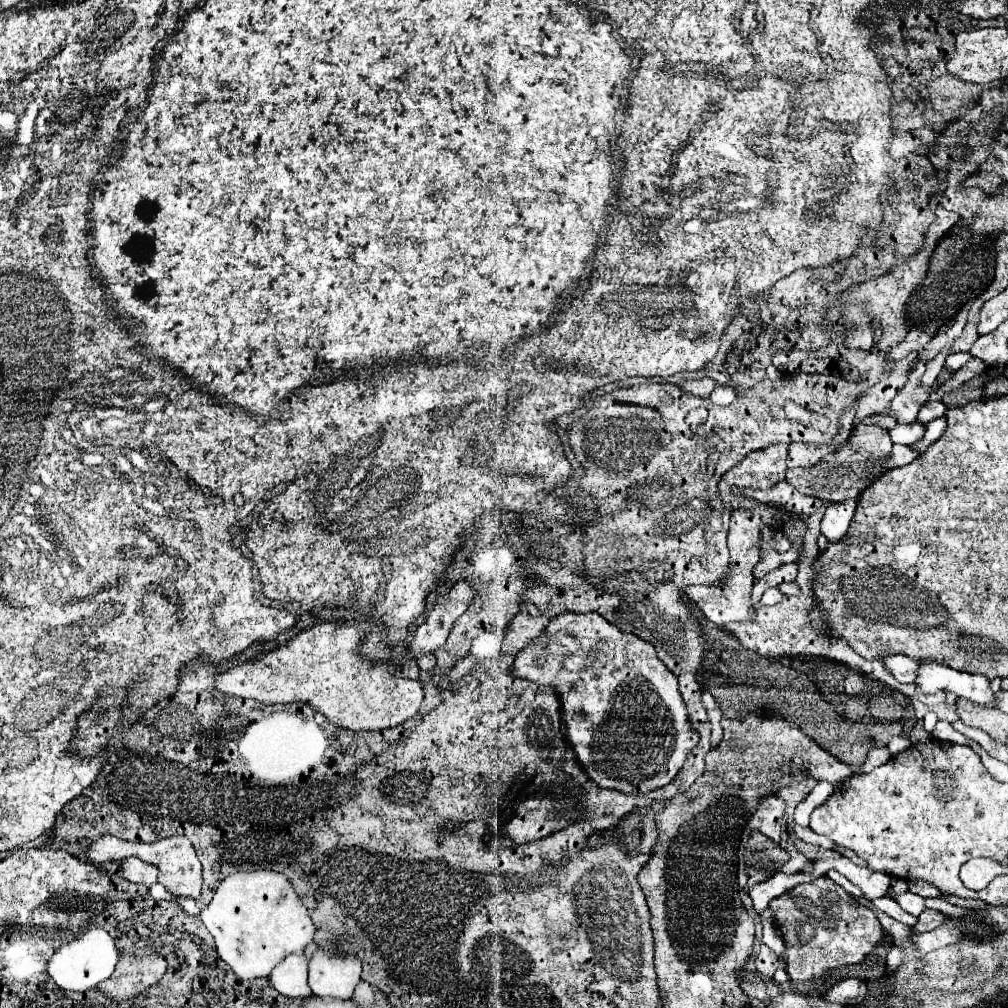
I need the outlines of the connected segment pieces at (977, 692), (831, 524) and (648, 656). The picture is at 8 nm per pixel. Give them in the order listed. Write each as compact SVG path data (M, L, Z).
M916 660L916 686L924 694L952 692L958 698L966 698L972 704L984 708L996 708L998 698L990 688L990 680L982 674L958 672L946 664L936 664L936 660Z
M856 500L836 502L826 508L826 514L822 518L822 534L826 536L828 542L838 542L842 540L842 536L846 536L854 510L856 510Z
M566 612L550 620L544 636L524 648L514 660L514 676L554 686L562 702L566 740L586 774L600 786L624 794L644 794L666 786L682 768L698 742L688 724L688 712L678 692L676 676L656 658L650 642L618 630L600 614Z

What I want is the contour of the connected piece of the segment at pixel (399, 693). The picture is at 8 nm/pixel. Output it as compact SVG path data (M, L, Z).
M336 622L328 624L316 624L310 630L304 630L294 636L286 646L272 650L264 654L260 660L252 660L248 664L238 664L226 672L222 672L216 678L216 688L226 694L234 694L240 698L252 698L262 704L292 704L300 702L322 716L328 718L334 726L346 728L346 730L386 730L400 726L408 718L414 718L422 706L424 700L424 688L422 684L416 684L416 680L404 680L394 678L394 672L390 666L384 664L372 664L362 660L354 650L360 642L360 638L366 634L366 622L348 622L344 626Z

